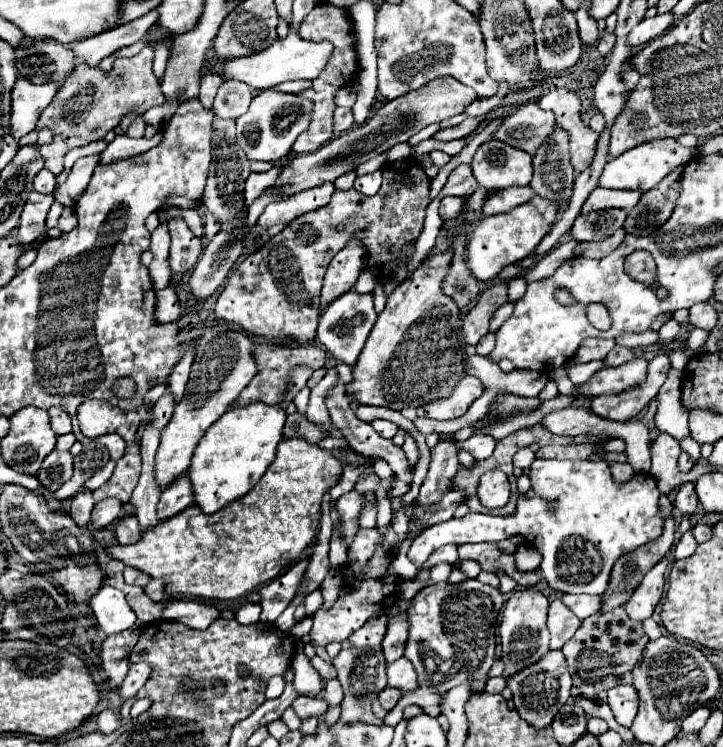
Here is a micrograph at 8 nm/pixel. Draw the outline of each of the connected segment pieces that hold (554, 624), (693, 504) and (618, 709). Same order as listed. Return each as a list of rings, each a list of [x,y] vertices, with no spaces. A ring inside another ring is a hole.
[[[555,598],[549,606],[549,620],[547,620],[549,632],[551,632],[551,650],[561,650],[567,640],[573,638],[577,628],[581,626],[581,620],[563,604],[561,598]]]
[[[687,482],[683,486],[679,486],[677,494],[675,494],[675,508],[681,512],[681,514],[695,514],[697,510],[697,492],[695,492],[695,484],[693,482]]]
[[[615,686],[609,690],[609,706],[611,712],[615,716],[615,720],[625,726],[631,728],[633,718],[637,716],[637,708],[639,708],[639,700],[637,700],[637,690],[633,686]]]

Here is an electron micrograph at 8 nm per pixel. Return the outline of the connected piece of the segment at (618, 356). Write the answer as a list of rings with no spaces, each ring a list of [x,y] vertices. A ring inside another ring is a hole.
[[[615,346],[615,348],[609,352],[609,356],[607,356],[605,364],[609,364],[609,366],[619,366],[619,364],[629,362],[629,360],[633,360],[633,358],[635,358],[633,350],[623,348],[623,346]]]

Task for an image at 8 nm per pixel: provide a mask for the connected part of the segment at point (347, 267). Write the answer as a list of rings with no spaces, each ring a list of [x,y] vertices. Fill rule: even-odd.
[[[353,238],[347,244],[347,248],[343,248],[329,264],[321,288],[321,308],[325,308],[325,304],[333,302],[337,296],[349,292],[355,286],[363,270],[363,260],[365,260],[365,250],[361,242]]]

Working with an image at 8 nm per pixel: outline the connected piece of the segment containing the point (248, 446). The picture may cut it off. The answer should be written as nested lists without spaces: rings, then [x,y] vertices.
[[[263,402],[233,408],[211,424],[209,432],[199,440],[187,472],[195,504],[203,514],[213,514],[233,500],[243,498],[261,480],[275,458],[277,444],[283,440],[283,424],[285,412],[279,406],[267,406]]]

